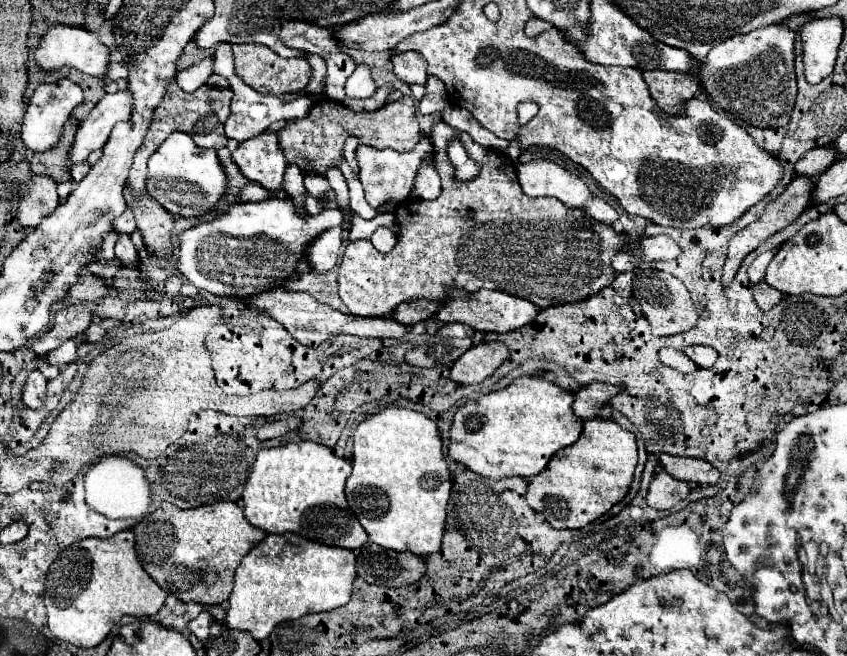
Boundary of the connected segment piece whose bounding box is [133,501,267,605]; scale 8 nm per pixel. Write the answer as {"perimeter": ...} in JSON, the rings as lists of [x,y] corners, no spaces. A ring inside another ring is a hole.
{"perimeter":[[[219,501],[213,505],[203,505],[199,509],[179,509],[171,503],[161,503],[161,507],[149,515],[145,515],[135,525],[135,551],[141,561],[141,567],[147,575],[155,575],[159,579],[159,571],[163,567],[197,567],[197,575],[205,583],[215,583],[211,591],[215,591],[215,599],[219,605],[225,603],[233,589],[233,571],[239,561],[267,535],[265,531],[247,523],[243,509],[231,501]],[[207,561],[213,565],[207,565]]]}

